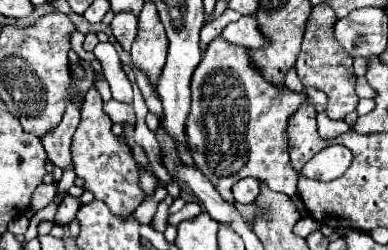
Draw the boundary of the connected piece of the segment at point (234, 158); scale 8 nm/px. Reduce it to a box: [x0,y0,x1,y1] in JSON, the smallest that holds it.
[187,36,309,202]

